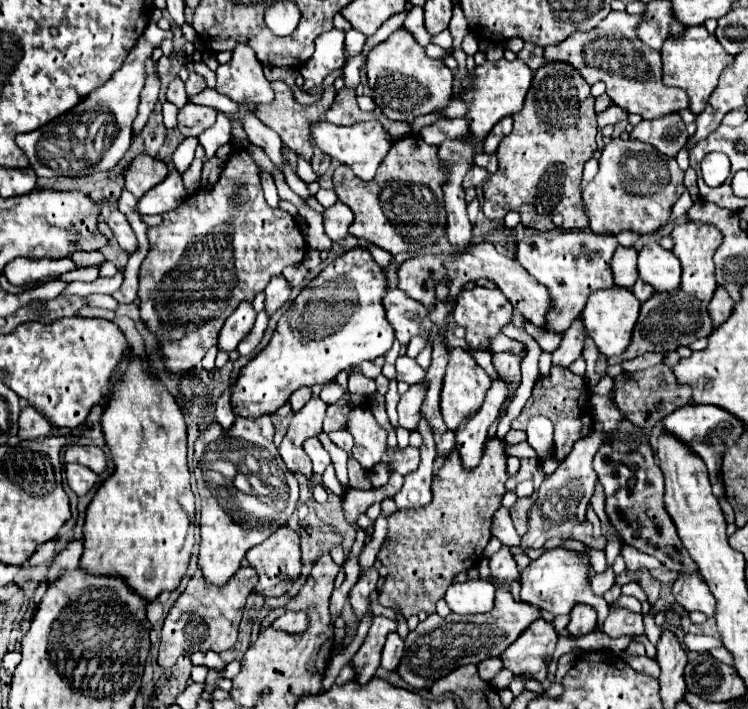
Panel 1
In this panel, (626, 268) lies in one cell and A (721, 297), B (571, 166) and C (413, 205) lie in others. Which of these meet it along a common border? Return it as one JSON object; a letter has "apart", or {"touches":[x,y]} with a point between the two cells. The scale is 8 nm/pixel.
{"A":"apart","B":"apart","C":"apart"}

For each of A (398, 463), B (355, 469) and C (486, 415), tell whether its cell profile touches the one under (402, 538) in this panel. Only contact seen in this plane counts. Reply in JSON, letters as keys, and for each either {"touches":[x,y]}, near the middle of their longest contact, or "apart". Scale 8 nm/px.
{"A":"apart","B":"apart","C":{"touches":[479,461]}}

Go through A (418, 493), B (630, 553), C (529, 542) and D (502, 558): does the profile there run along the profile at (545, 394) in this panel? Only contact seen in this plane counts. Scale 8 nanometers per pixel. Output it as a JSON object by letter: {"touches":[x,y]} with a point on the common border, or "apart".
{"A":"apart","B":"apart","C":{"touches":[574,444]},"D":"apart"}

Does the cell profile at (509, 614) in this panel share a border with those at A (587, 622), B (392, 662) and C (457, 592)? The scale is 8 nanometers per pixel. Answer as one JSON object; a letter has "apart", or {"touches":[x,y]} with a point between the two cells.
{"A":"apart","B":{"touches":[402,655]},"C":{"touches":[480,613]}}

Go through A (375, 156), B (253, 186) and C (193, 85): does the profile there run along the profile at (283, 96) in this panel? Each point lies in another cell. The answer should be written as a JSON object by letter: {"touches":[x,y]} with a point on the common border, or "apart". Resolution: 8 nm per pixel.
{"A":{"touches":[312,124]},"B":"apart","C":"apart"}

